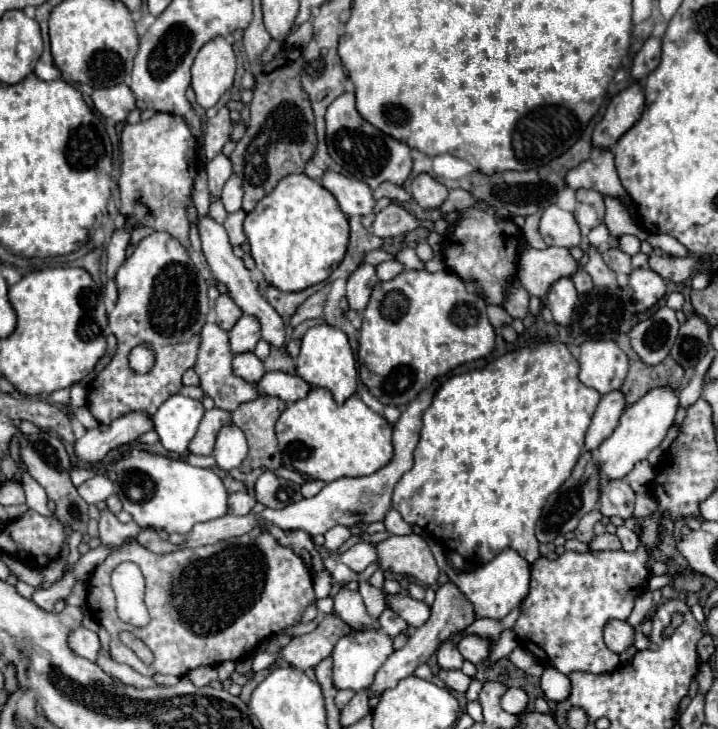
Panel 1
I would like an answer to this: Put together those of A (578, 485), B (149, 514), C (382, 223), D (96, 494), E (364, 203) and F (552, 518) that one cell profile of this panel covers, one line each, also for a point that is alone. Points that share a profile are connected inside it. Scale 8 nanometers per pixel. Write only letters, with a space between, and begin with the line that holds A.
A F
B
C
D
E

